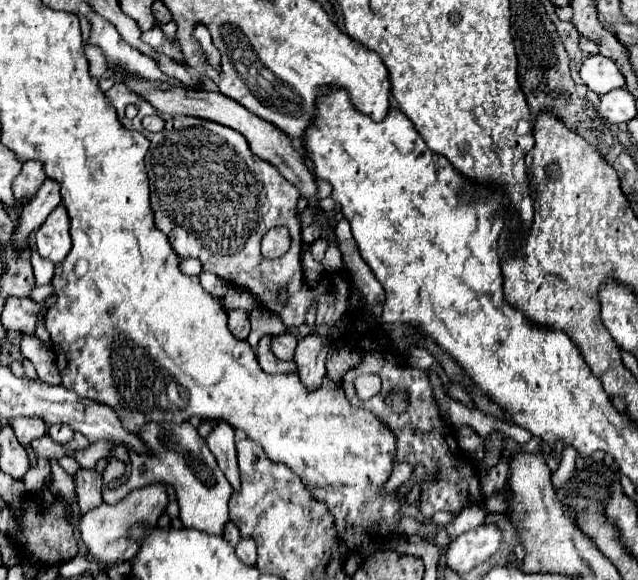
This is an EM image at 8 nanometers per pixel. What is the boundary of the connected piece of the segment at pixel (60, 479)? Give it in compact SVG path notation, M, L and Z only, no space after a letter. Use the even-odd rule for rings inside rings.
M50 461L52 465L52 493L54 495L64 495L72 505L76 503L76 493L74 493L74 483L72 477L66 475L66 471L58 465L58 461Z

